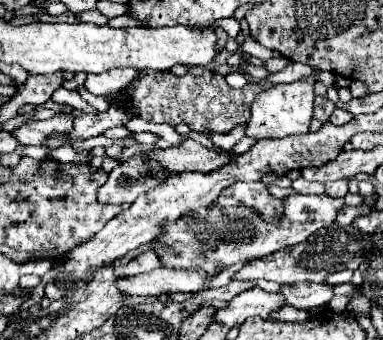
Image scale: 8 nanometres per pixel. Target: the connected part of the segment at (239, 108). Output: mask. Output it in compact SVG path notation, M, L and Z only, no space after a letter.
M191 66L185 76L175 76L171 70L141 70L133 82L123 90L125 104L139 110L139 116L147 122L165 122L177 126L185 122L191 130L197 132L219 132L225 134L239 124L249 122L249 108L255 96L261 92L257 82L249 82L245 88L231 88L225 78L217 72L211 72L203 66Z

